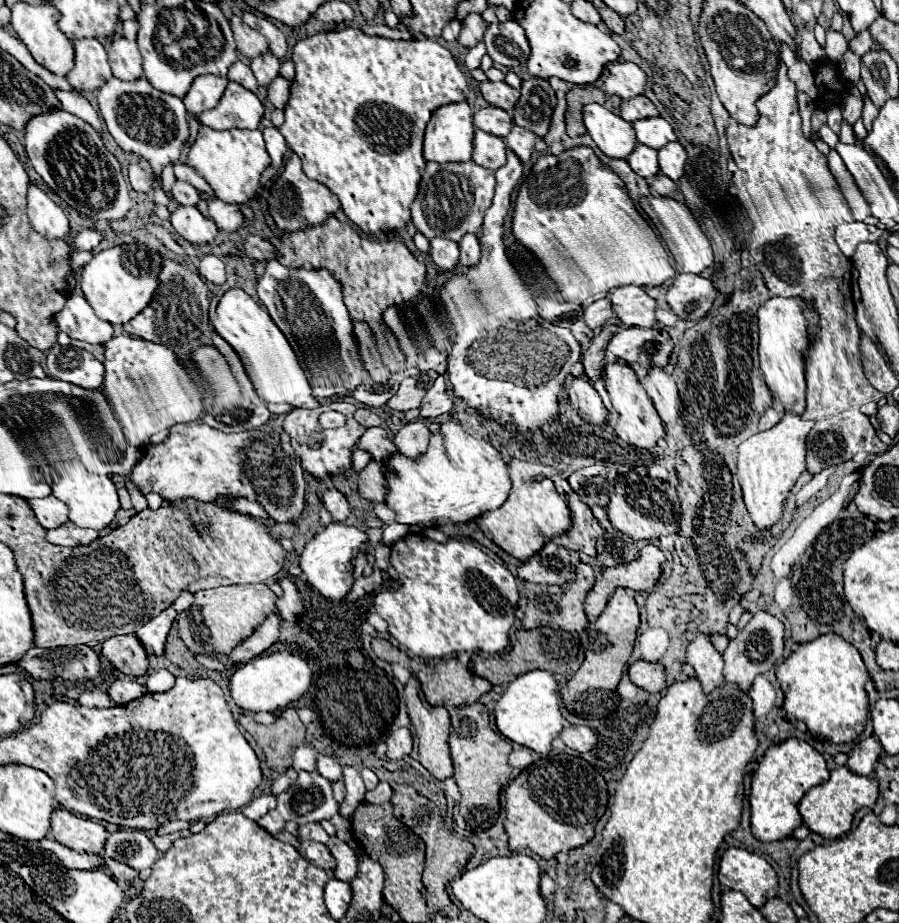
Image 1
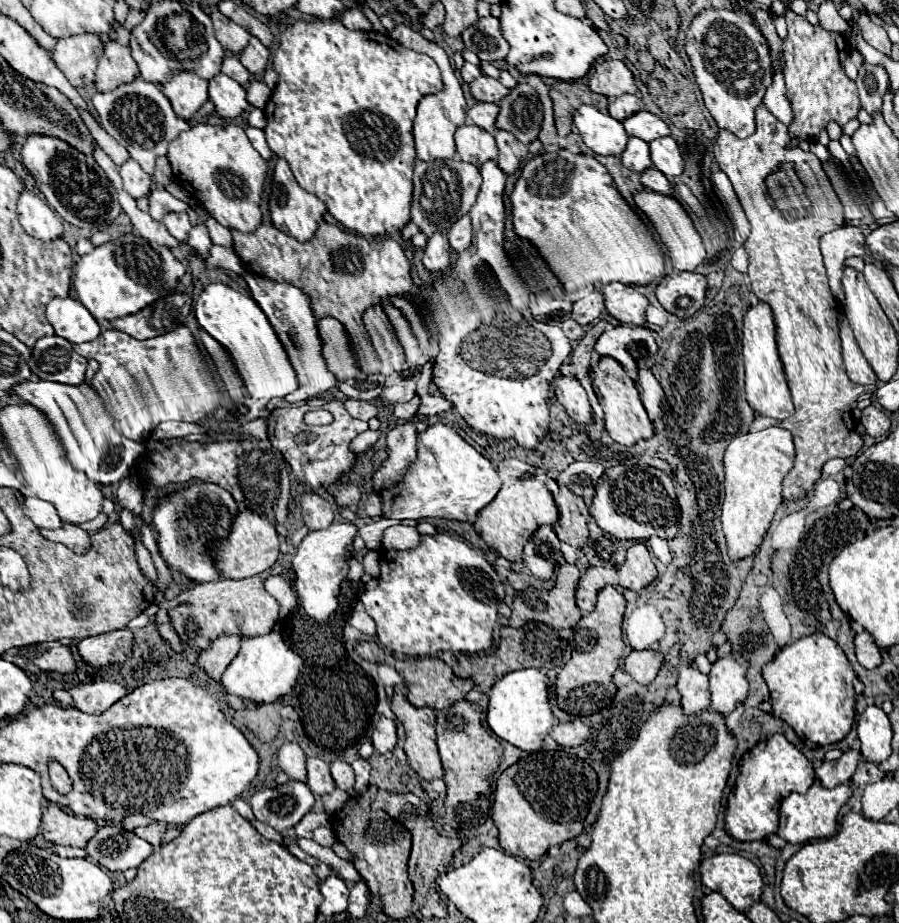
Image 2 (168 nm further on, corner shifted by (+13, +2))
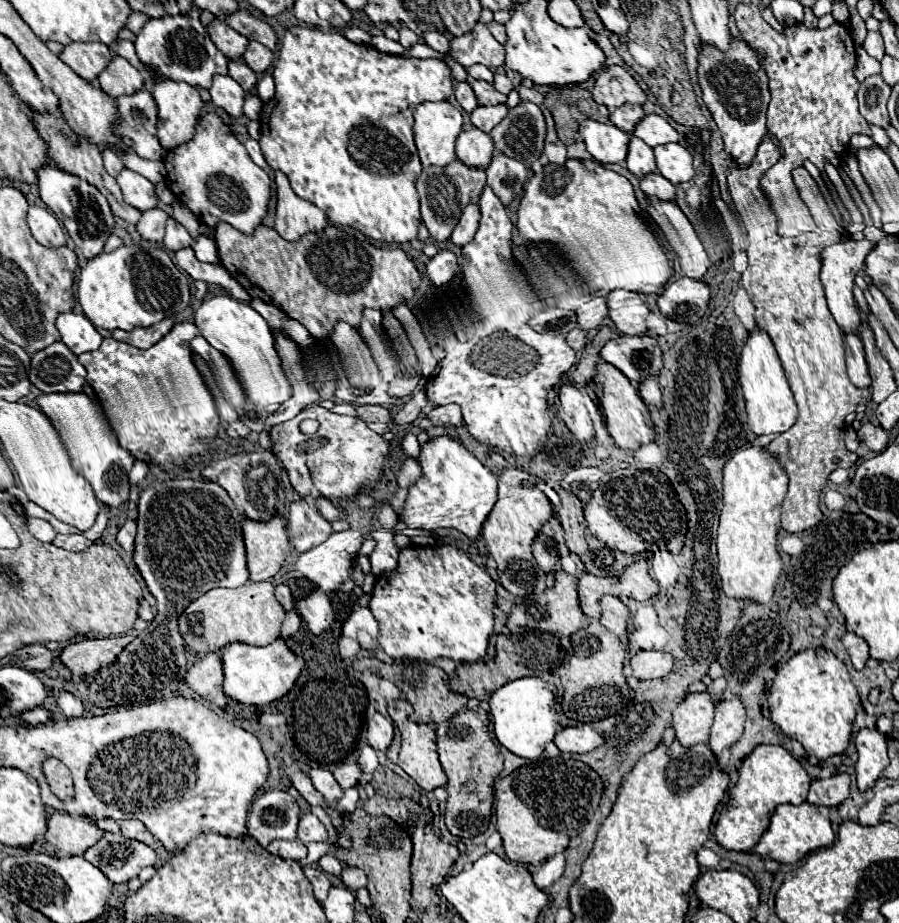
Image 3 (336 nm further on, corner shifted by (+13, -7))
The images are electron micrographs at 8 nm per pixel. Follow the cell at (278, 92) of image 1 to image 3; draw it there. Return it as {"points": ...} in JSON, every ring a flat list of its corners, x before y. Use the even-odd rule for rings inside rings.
{"points":[[247,95,243,113,245,113,247,119,259,119,259,115,261,115,261,99,257,95]]}

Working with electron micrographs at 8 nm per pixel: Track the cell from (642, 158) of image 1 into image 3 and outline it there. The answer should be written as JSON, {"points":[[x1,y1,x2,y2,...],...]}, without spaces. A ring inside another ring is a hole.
{"points":[[631,135,631,141,629,141,629,153,627,153,627,169,637,175,637,177,643,177,647,173,653,173,657,171,655,167,655,157,653,157,653,149,641,141,639,137]]}

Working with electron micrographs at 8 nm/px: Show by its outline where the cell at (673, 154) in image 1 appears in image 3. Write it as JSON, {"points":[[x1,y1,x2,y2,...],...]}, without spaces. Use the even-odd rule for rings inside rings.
{"points":[[679,143,657,145,655,147,655,157,657,157,659,173,665,179,669,179,673,185,689,181,695,175,695,171,693,171,693,157]]}

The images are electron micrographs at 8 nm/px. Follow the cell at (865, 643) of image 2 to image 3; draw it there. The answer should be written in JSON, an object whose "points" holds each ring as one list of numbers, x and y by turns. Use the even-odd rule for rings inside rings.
{"points":[[845,633,843,635,843,647,847,649,849,657,851,657,851,663,855,669,863,669,867,659,869,659,869,645,855,633]]}

